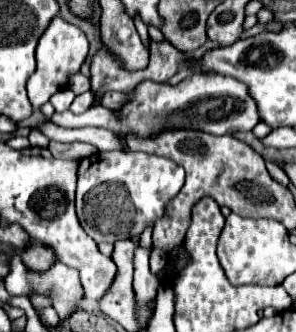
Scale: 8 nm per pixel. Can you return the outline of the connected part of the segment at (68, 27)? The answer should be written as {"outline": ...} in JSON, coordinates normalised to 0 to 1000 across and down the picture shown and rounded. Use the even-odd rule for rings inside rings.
{"outline":[[[182,51],[128,123],[122,214],[108,220],[88,256],[101,310],[115,316],[115,328],[149,316],[169,298],[169,286],[182,286],[196,268],[223,268],[223,244],[236,238],[236,220],[270,220],[270,202],[291,184],[291,166],[297,166],[291,105],[257,75],[216,63],[209,51]]]}

